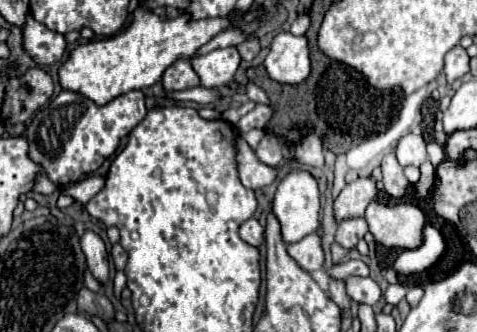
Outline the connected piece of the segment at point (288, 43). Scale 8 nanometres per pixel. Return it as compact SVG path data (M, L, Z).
M279 33L271 43L269 55L265 57L265 67L269 77L279 83L303 83L311 73L307 37Z

